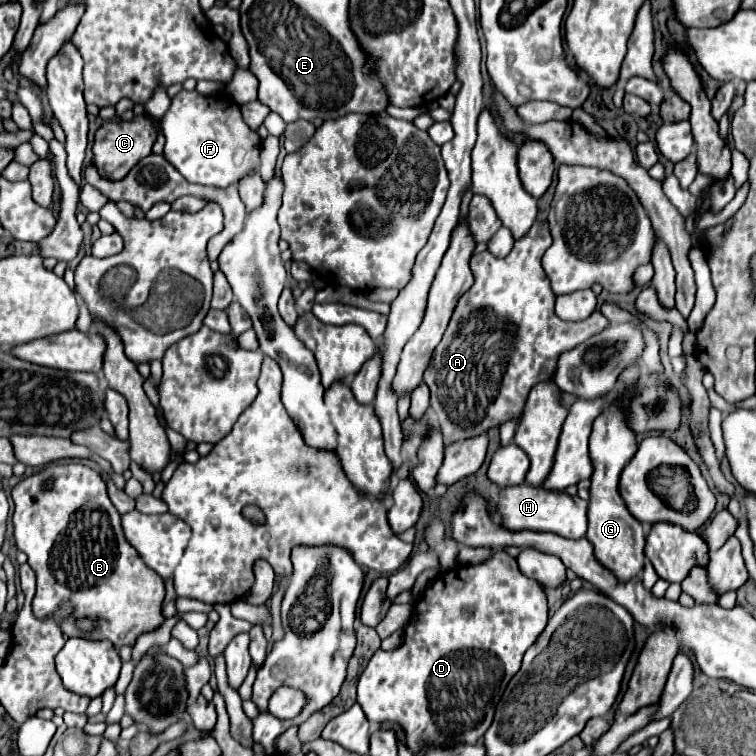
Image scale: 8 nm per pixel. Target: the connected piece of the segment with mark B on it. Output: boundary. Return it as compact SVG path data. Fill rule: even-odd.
M68 463L68 465L48 465L42 471L20 479L12 487L14 499L14 537L16 547L28 555L28 565L36 573L36 595L32 599L32 611L38 619L52 619L60 605L70 601L74 613L60 621L60 629L66 637L88 637L94 641L108 639L116 649L130 645L134 647L138 635L158 629L164 623L162 601L164 601L164 581L156 571L148 569L134 547L124 539L120 527L120 513L112 505L106 483L102 477L86 465ZM46 479L54 481L50 491L44 491L42 485ZM94 617L98 621L98 629L92 633L80 633L74 627L74 619Z

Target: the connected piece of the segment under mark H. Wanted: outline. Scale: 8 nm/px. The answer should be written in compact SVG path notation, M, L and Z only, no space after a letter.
M516 485L516 487L504 487L498 493L498 511L502 517L502 525L508 531L550 531L564 537L580 539L586 535L586 507L588 503L584 499L570 497L564 491L548 491L542 487L532 485Z

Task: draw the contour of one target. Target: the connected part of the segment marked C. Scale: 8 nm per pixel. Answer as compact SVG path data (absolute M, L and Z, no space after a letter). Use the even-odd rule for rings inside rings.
M148 113L134 115L132 121L106 121L98 131L96 131L96 141L94 141L94 165L98 167L100 175L106 179L122 179L126 173L144 157L152 153L152 145L156 141L156 127L154 127L154 117Z

